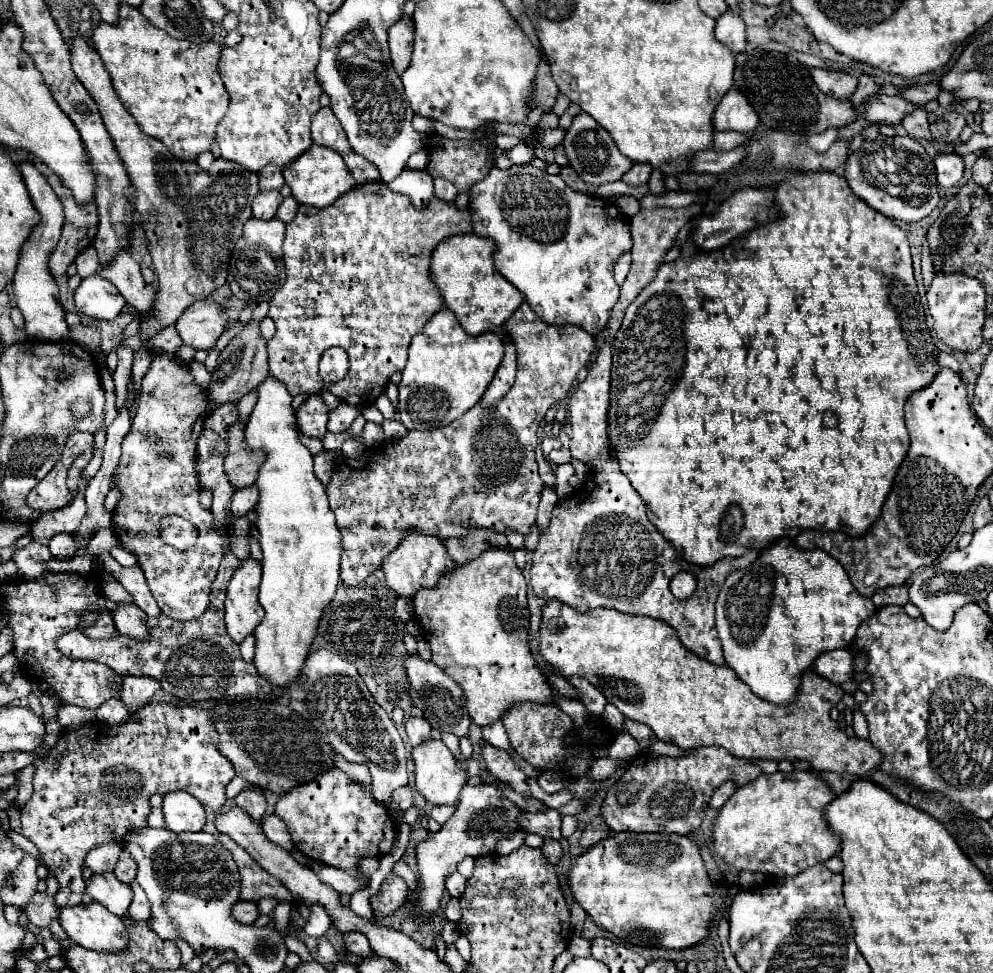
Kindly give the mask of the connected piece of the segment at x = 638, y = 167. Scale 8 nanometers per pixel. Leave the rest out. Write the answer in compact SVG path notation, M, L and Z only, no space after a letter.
M634 164L624 176L622 176L622 182L626 182L628 186L642 186L648 182L652 174L652 166L650 164Z

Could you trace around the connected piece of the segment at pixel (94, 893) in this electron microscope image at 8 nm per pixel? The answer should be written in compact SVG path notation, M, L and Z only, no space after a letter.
M112 872L92 874L86 880L86 894L90 894L96 902L104 904L116 916L124 916L132 902L130 886L116 880Z

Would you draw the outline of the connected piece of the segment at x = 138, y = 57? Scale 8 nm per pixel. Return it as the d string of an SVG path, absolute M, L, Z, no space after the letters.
M124 4L120 6L116 24L98 22L94 26L92 46L100 54L120 102L136 118L142 132L162 140L166 148L182 162L196 162L198 154L210 150L210 142L216 136L216 126L228 109L228 92L218 76L218 58L222 52L218 42L208 40L202 44L192 44L188 40L176 40L150 24L138 8Z

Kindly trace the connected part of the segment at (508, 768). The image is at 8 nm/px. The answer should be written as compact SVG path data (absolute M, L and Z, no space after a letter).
M480 740L480 752L484 756L484 762L488 766L488 770L500 778L512 784L512 788L516 792L520 792L522 796L530 796L528 788L526 788L526 774L514 764L514 760L510 758L510 754L506 750L500 750L484 740Z

